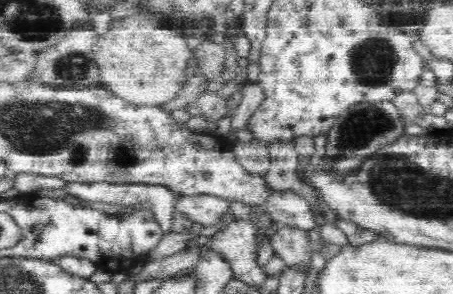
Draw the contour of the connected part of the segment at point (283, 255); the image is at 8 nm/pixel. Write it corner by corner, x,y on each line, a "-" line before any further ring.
276,223
276,232
269,238
274,254
287,266
308,262
313,252
313,236
300,228

